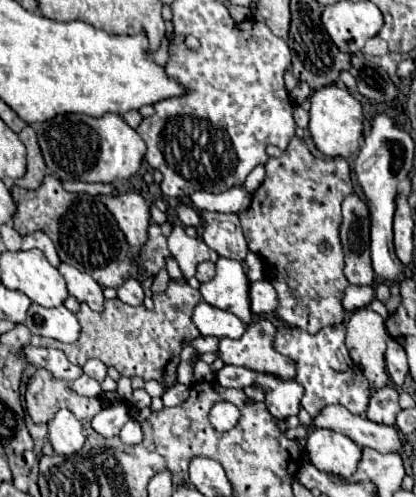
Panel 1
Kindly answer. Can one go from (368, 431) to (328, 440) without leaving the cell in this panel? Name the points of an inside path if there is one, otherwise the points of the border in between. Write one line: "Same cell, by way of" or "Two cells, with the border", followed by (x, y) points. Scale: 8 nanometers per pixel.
Two cells, with the border (313, 427), (322, 427), (325, 429), (330, 429), (331, 431), (342, 433), (343, 435), (348, 435), (349, 439), (352, 439), (359, 447), (362, 448)

